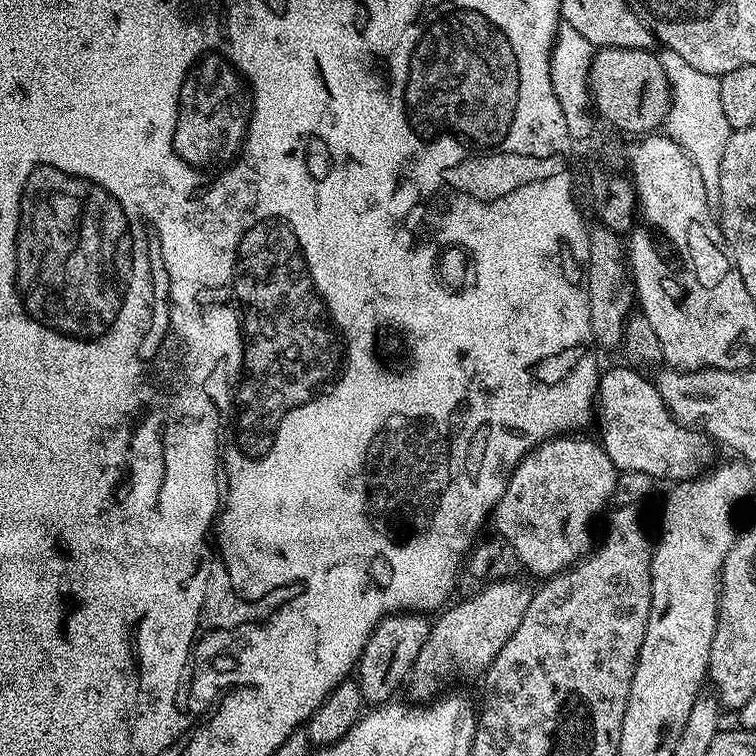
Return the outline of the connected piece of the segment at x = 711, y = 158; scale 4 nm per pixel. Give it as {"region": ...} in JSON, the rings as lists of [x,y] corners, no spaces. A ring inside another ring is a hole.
{"region":[[[664,50],[659,53],[659,57],[662,70],[666,70],[666,78],[672,83],[666,135],[683,148],[694,166],[698,166],[698,174],[702,174],[702,182],[706,186],[706,202],[712,209],[719,209],[722,154],[726,154],[726,142],[730,142],[734,131],[726,118],[719,79],[702,74],[702,70],[694,70],[694,66],[690,66],[682,54]]]}

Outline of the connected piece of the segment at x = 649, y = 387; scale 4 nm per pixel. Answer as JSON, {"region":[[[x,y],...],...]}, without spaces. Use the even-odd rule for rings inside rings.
{"region":[[[627,367],[612,368],[609,372],[607,369],[600,377],[598,440],[604,445],[606,454],[610,454],[610,462],[614,462],[620,472],[642,470],[642,474],[650,474],[656,482],[664,479],[679,482],[701,475],[713,463],[713,441],[705,433],[677,421],[664,404],[655,383],[640,373],[643,371]]]}

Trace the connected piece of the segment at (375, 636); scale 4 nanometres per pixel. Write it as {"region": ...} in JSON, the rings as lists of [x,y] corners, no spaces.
{"region":[[[411,610],[389,614],[369,634],[358,665],[358,683],[365,705],[386,704],[395,697],[392,695],[399,690],[408,671],[416,668],[416,659],[428,637],[428,619],[427,615]]]}

